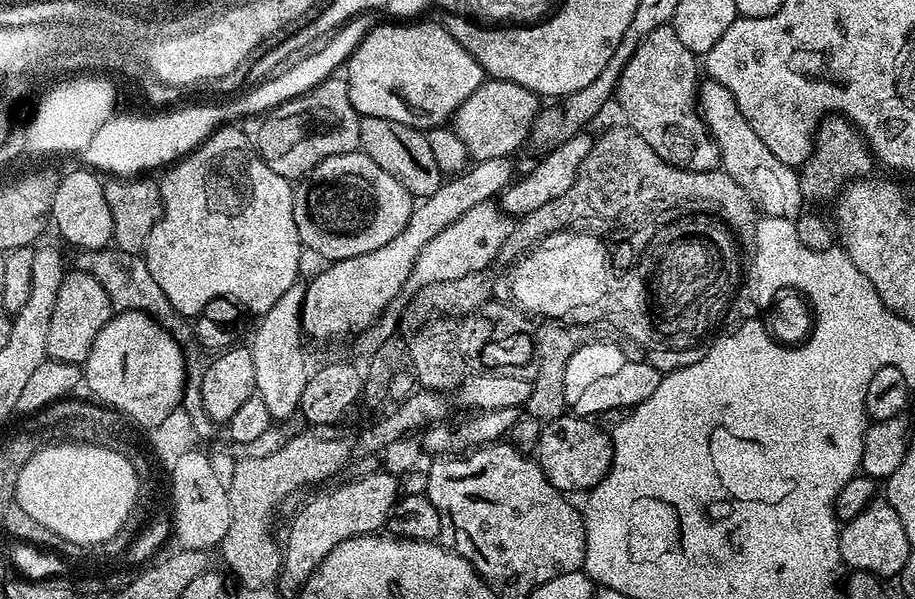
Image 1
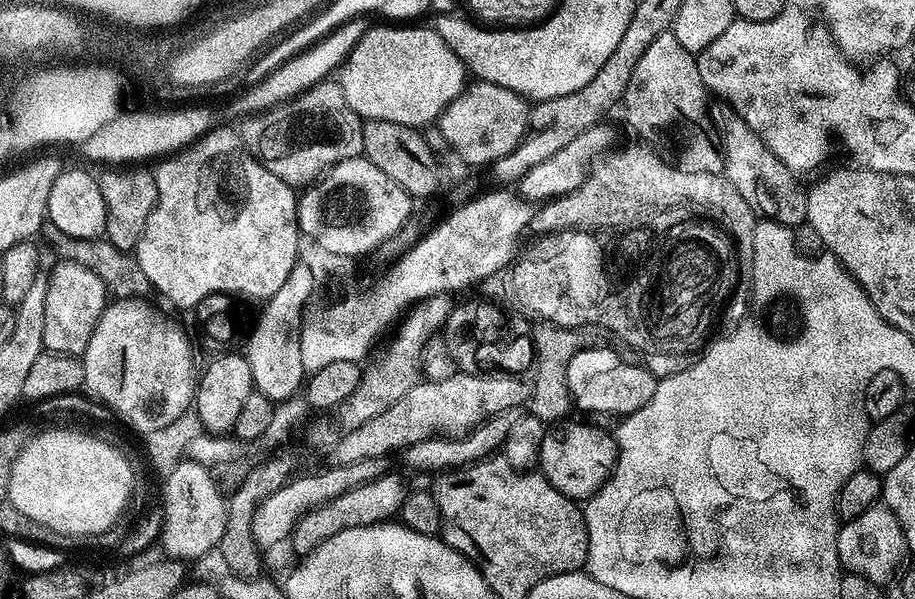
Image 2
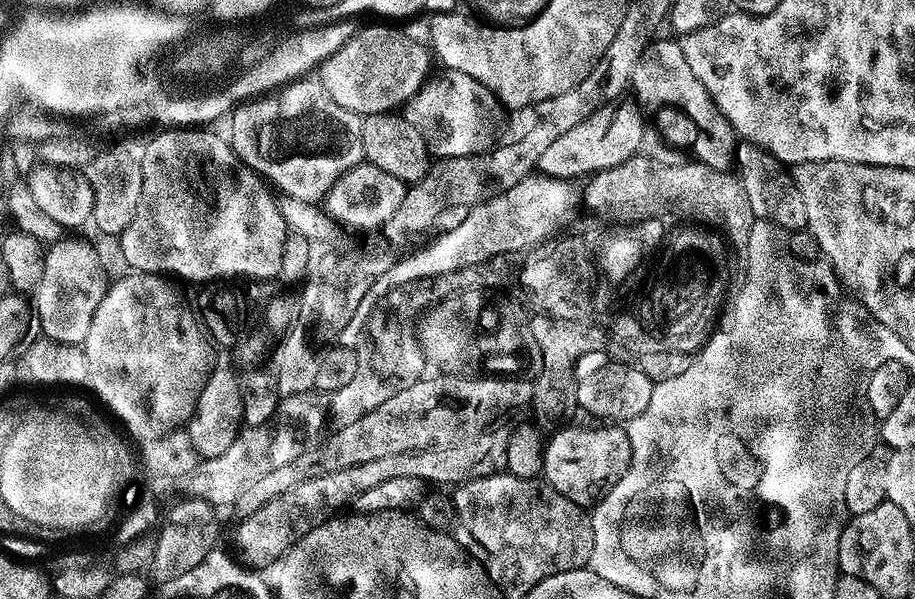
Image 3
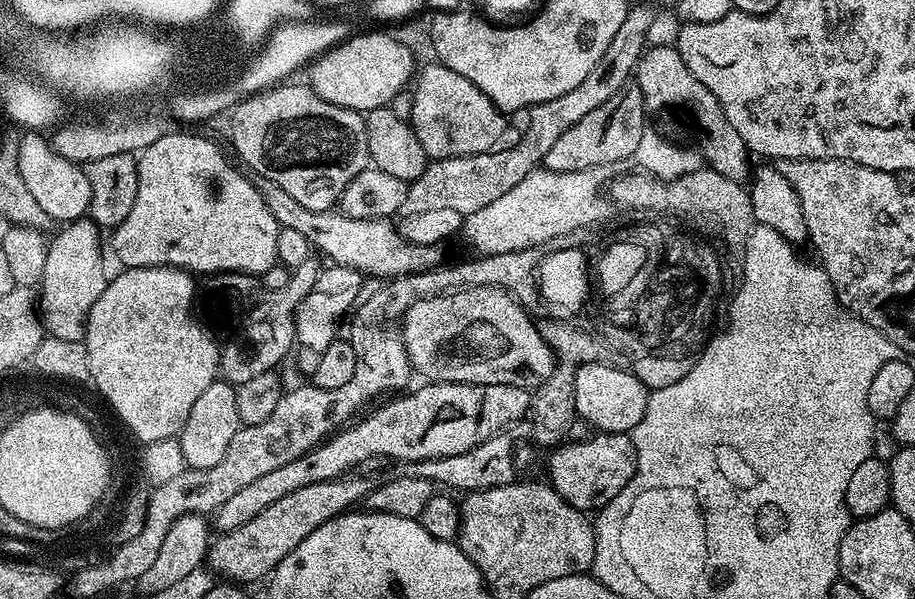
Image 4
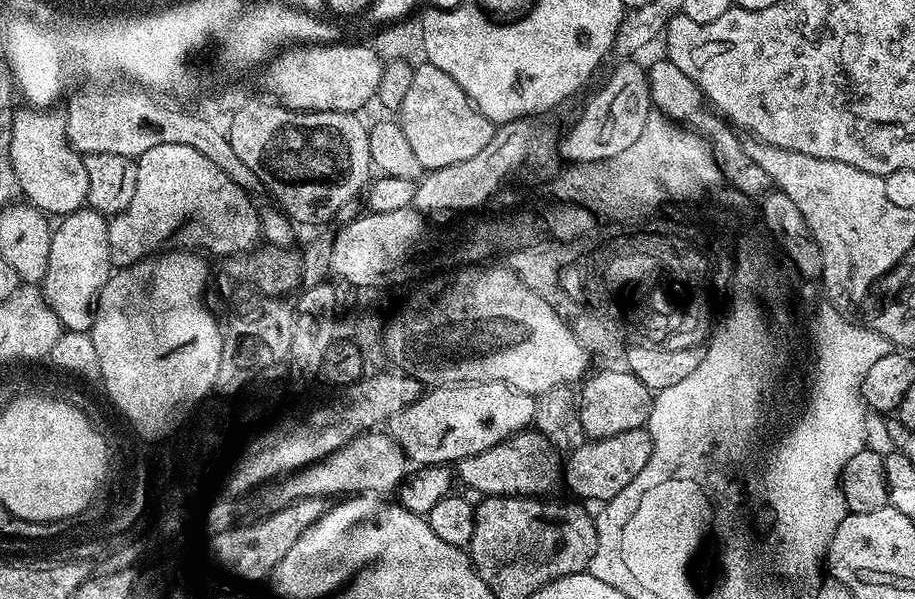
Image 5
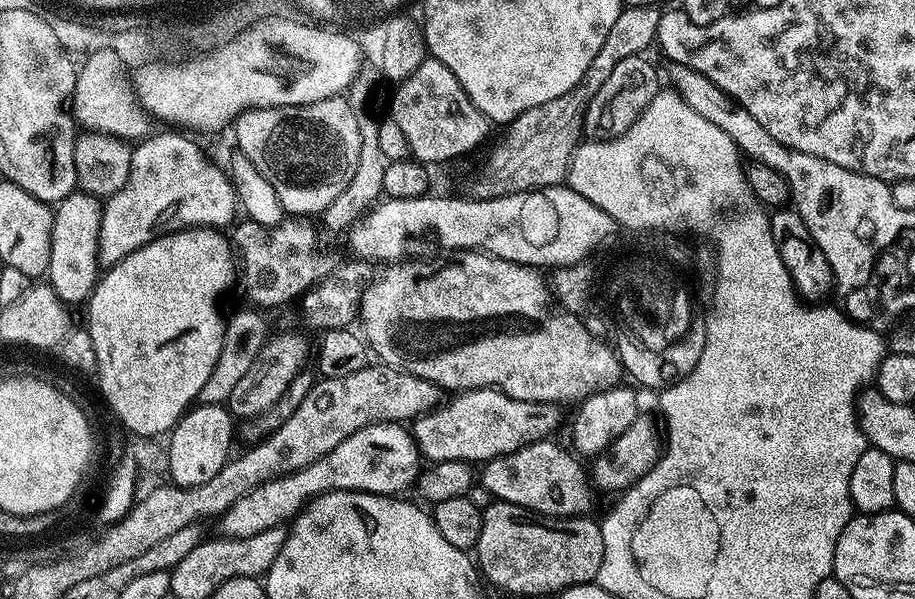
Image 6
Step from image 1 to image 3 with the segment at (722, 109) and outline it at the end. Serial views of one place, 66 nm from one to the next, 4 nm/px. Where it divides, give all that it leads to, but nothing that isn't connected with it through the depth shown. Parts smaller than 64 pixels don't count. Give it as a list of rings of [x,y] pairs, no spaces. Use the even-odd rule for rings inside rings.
[[[740,142],[736,146],[734,164],[737,169],[740,167],[738,188],[742,193],[743,203],[751,215],[752,212],[756,215],[757,221],[775,224],[777,228],[788,234],[807,229],[806,202],[802,202],[802,190],[798,190],[791,171],[781,164],[778,158],[774,158],[758,146]]]

